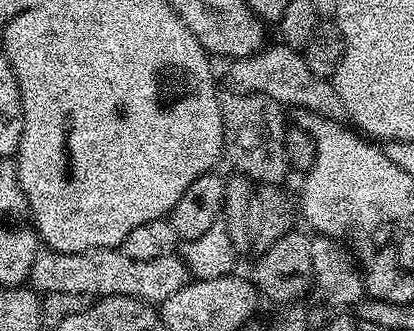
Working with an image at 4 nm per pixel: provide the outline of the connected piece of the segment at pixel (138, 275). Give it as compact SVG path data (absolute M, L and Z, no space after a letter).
M44 248L34 260L28 276L31 289L41 295L50 292L74 292L96 298L130 296L153 304L159 304L174 296L174 292L187 286L189 281L189 266L179 253L161 252L154 260L130 260L130 256L123 254L119 248L87 250L73 254Z

